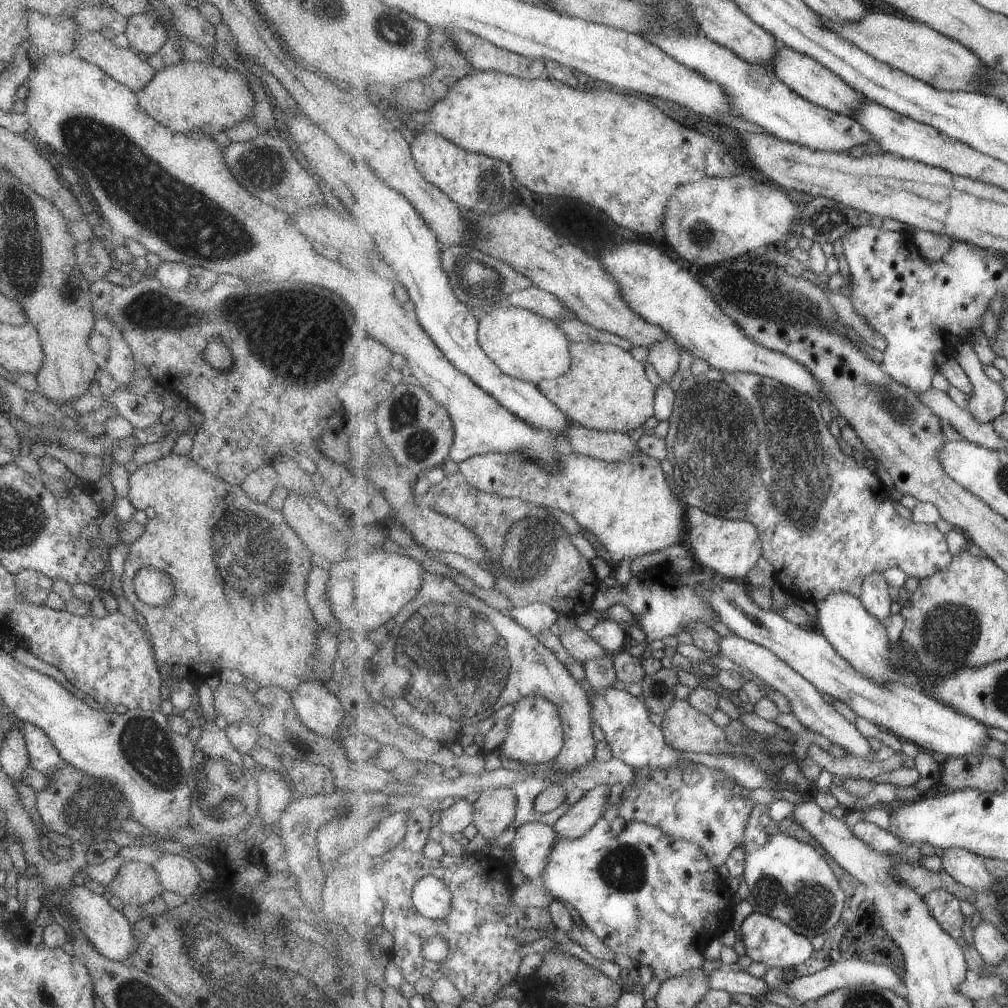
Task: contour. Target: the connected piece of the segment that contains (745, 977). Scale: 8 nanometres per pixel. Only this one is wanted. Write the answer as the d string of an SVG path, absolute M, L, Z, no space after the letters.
M713 969L709 973L709 986L711 989L723 990L733 994L750 994L761 996L771 992L773 988L763 980L763 977L755 978L751 974L741 971Z

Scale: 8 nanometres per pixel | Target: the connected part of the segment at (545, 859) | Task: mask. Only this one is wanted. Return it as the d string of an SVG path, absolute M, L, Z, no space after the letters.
M537 822L522 824L520 827L516 828L516 835L511 844L515 848L515 867L528 879L539 881L540 878L543 878L543 870L545 870L547 864L549 864L549 852L553 850L553 846L557 844L558 839L559 834L555 830L554 825L549 826Z

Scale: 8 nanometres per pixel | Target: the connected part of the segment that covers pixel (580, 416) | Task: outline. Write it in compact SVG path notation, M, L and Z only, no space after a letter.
M572 342L571 356L573 356L573 364L569 372L559 378L543 380L539 387L543 394L547 395L559 410L565 412L573 423L590 429L625 433L643 426L655 414L657 388L649 380L643 362L635 360L629 351L617 345L600 342Z

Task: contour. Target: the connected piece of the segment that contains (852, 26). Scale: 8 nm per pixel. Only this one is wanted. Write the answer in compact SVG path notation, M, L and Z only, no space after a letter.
M867 12L867 18L863 18L863 22L837 24L829 18L822 20L831 31L835 30L871 56L924 80L939 90L983 94L981 90L991 90L991 86L995 86L995 82L991 82L991 74L987 74L990 67L970 47L949 38L926 22L899 18L885 12Z

